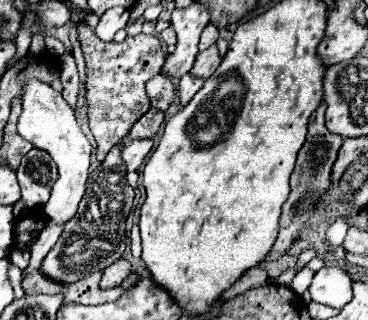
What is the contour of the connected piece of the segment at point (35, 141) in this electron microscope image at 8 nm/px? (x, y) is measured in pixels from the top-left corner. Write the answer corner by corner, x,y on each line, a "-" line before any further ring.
28,79
22,89
22,115
18,117
18,133
30,141
36,149
44,149
58,165
58,181
52,187
50,201
44,205
44,217
50,217
50,225
68,223
78,209
80,199
86,191
90,151
92,145
80,131
72,107
62,99
62,93
52,89
48,83

